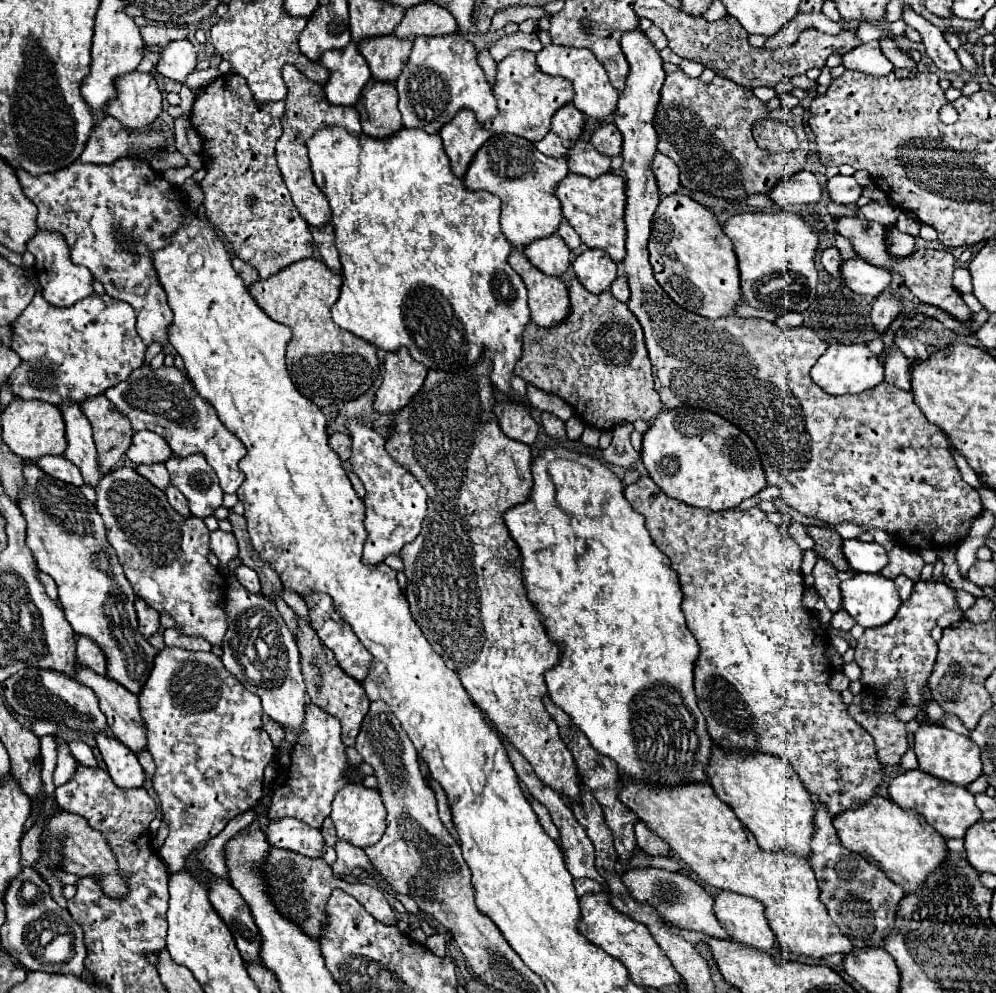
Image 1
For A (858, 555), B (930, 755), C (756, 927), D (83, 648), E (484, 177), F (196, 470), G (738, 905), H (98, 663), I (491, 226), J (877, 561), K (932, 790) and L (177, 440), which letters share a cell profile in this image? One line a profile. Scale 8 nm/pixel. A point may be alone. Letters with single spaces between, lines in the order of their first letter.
A J
B
C G
D H
E
F
I
K
L

